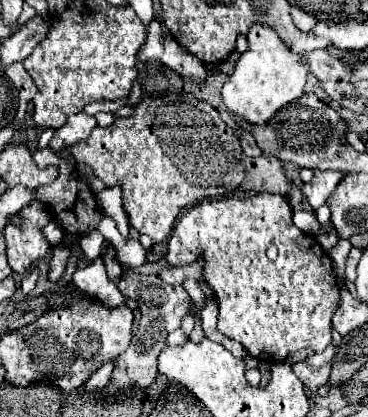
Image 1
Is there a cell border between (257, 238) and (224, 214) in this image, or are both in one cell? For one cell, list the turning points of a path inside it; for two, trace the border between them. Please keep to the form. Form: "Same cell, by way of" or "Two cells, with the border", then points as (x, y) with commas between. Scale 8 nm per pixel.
Same cell, by way of (256, 237)

